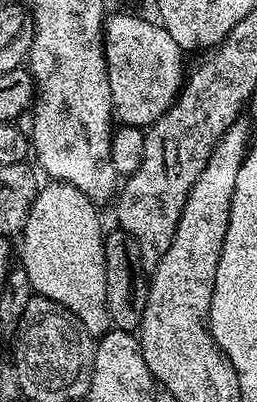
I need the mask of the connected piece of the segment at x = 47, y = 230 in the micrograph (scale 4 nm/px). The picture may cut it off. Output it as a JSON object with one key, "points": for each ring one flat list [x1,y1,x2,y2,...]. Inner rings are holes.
{"points":[[49,181,37,191,27,214,27,222,20,233,22,260,20,266,28,274,33,291,46,299,66,307,86,328,89,335,99,338,112,328,109,309,106,306,106,276,104,227,100,224,97,205,78,188,65,182]]}

